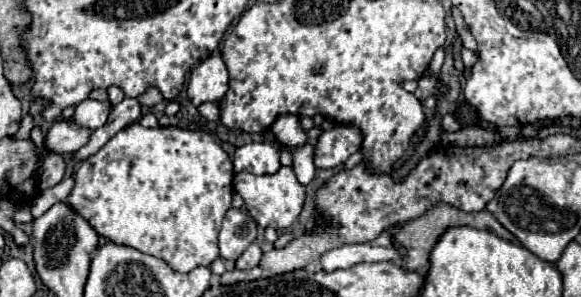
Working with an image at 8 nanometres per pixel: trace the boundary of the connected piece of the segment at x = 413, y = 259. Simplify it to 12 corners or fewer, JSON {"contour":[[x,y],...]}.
{"contour":[[439,202],[397,224],[407,270],[427,270],[429,252],[449,226],[489,230],[517,242],[491,212],[463,212]]}

